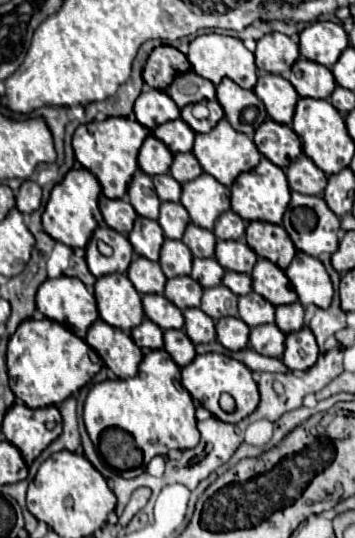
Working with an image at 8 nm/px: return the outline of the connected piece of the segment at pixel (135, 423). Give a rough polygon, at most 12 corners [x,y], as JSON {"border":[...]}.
{"border":[[166,350],[84,402],[94,442],[132,434],[144,464],[200,440],[194,402]]}

